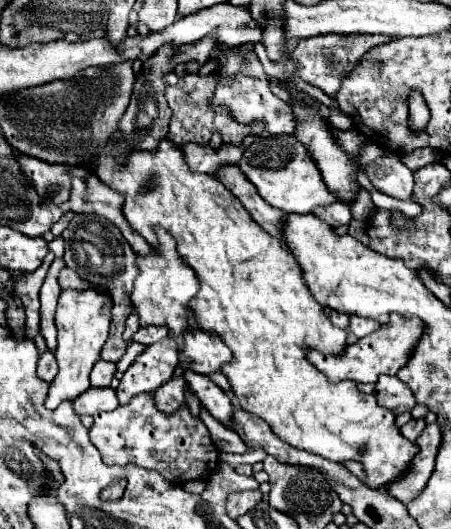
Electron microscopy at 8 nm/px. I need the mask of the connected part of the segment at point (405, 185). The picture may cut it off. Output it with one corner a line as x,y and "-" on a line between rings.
384,153
376,161
366,165
366,175
376,191
396,197
410,199
414,177
412,171
402,163
402,159
394,153

